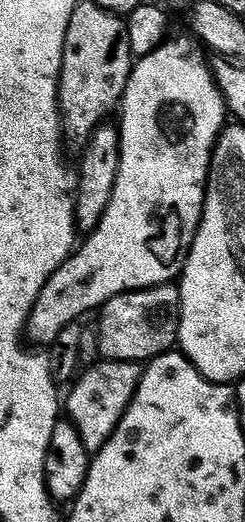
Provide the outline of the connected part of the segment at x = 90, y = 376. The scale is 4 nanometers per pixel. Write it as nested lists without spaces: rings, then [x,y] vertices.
[[[106,358],[97,360],[94,366],[87,367],[85,371],[82,369],[76,375],[69,395],[66,398],[64,395],[63,410],[69,421],[75,424],[79,440],[83,440],[86,450],[90,452],[100,450],[103,443],[113,434],[113,429],[119,424],[123,412],[133,398],[135,388],[141,379],[142,369],[142,363],[139,362]]]

